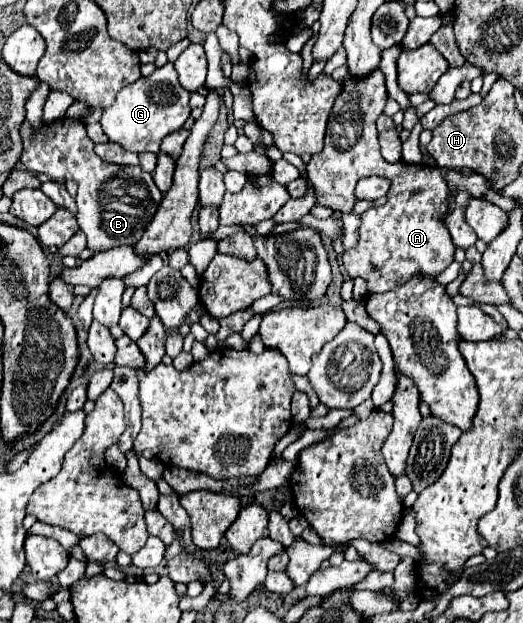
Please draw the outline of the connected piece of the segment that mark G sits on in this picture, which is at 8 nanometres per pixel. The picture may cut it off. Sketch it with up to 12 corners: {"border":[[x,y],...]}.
{"border":[[172,63],[126,85],[100,125],[124,149],[158,153],[190,117]]}

